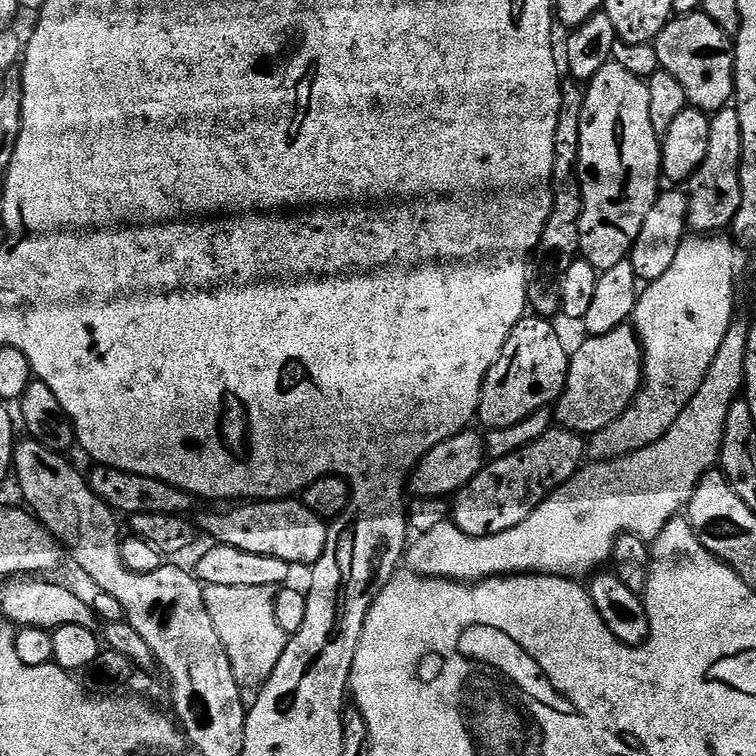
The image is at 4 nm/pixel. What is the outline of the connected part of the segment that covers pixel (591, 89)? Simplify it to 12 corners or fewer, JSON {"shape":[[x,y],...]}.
{"shape":[[647,83],[586,84],[580,256],[629,259],[662,191]]}

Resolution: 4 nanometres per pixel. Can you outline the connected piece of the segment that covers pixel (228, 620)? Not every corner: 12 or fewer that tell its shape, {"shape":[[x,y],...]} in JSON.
{"shape":[[205,587],[241,690],[280,657],[273,589]]}

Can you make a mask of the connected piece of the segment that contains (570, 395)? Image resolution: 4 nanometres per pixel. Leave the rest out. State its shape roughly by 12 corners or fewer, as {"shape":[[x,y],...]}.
{"shape":[[631,323],[571,353],[554,420],[588,438],[636,401]]}

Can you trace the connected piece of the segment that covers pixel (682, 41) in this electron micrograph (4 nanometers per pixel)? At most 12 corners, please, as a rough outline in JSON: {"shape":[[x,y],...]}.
{"shape":[[703,10],[668,21],[661,69],[691,107],[733,103],[734,40]]}

